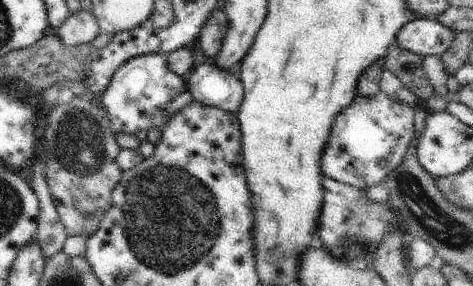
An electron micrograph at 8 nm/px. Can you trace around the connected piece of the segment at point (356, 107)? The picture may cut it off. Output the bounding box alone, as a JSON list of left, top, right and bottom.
[321,90,415,190]

